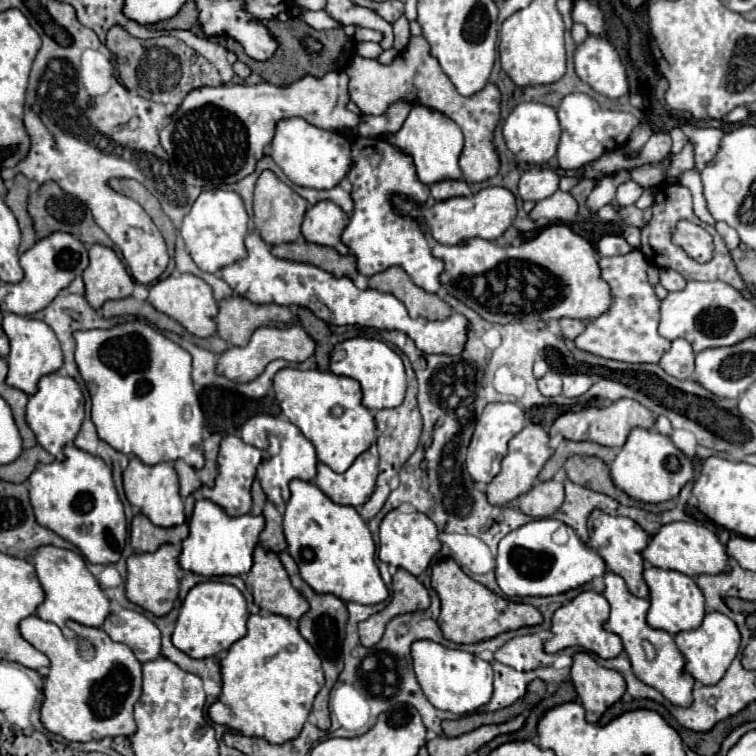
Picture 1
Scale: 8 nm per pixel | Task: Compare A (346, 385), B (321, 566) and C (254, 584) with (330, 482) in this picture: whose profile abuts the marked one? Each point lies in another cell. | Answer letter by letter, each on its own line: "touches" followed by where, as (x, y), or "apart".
A: touches (348, 467)
B: touches (331, 498)
C: apart

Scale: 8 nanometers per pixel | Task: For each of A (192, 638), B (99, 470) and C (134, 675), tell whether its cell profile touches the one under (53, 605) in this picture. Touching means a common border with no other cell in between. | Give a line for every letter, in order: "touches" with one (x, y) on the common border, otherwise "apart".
A: apart
B: touches (83, 557)
C: touches (83, 624)

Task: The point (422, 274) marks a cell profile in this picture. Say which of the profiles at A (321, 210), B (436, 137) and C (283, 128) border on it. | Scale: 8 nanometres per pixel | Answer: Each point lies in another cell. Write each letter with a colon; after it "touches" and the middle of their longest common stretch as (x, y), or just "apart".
A: touches (341, 236)
B: touches (412, 161)
C: touches (350, 156)

